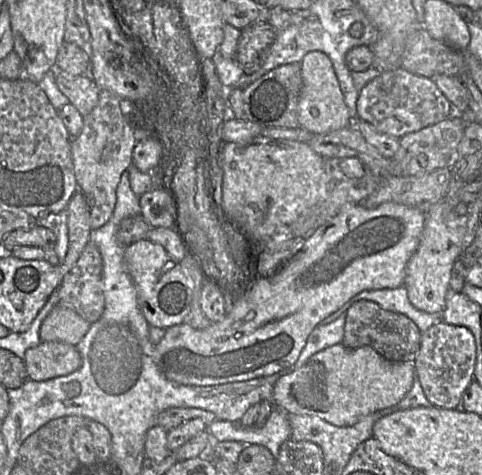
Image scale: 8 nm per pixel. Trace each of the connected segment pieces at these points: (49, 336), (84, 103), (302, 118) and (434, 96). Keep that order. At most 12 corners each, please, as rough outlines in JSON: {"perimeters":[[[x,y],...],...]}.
{"perimeters":[[[57,303],[42,321],[41,341],[76,345],[91,323]],[[54,70],[59,90],[83,117],[99,100],[88,74]],[[329,57],[300,65],[299,127],[324,134],[349,125]],[[401,68],[362,88],[358,118],[398,139],[452,106],[432,78]]]}

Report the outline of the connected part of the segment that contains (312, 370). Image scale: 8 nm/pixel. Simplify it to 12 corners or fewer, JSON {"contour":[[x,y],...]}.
{"contour":[[338,343],[272,402],[338,427],[399,403],[414,361]]}

